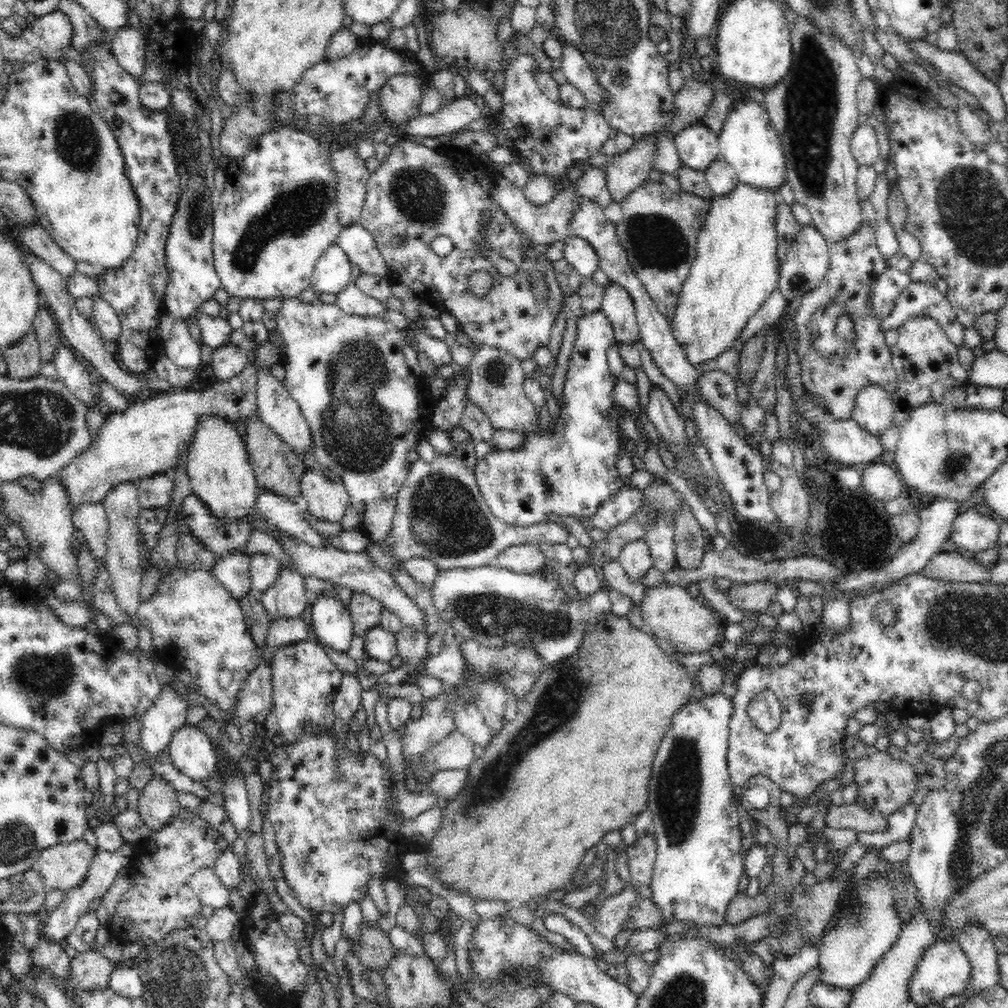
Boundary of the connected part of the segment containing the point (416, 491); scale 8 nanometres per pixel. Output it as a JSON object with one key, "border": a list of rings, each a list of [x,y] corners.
{"border":[[[436,455],[428,464],[419,459],[412,463],[410,473],[404,486],[396,496],[396,510],[393,528],[389,540],[380,548],[369,544],[363,551],[370,565],[390,574],[398,563],[404,563],[412,557],[431,560],[441,571],[451,568],[478,568],[494,563],[500,552],[506,548],[526,543],[566,544],[571,535],[565,526],[560,524],[534,524],[528,527],[512,527],[496,519],[488,503],[480,492],[474,469],[469,469],[452,455]]]}

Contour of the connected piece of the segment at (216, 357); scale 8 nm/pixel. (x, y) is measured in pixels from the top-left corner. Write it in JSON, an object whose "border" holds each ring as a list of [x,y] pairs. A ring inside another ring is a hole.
{"border":[[[232,343],[215,348],[211,366],[218,381],[230,380],[239,375],[250,360],[250,353]]]}

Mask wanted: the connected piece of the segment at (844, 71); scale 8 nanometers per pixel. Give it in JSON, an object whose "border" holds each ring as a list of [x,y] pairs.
{"border":[[[781,3],[792,42],[792,63],[784,78],[770,87],[762,101],[770,115],[774,130],[778,133],[785,156],[785,180],[792,187],[795,202],[804,204],[810,211],[811,225],[815,226],[829,242],[840,242],[854,234],[864,221],[864,214],[857,190],[856,159],[850,144],[859,120],[857,88],[863,76],[856,66],[857,57],[843,42],[837,42],[830,33],[820,31],[810,19],[790,9],[788,3]]]}

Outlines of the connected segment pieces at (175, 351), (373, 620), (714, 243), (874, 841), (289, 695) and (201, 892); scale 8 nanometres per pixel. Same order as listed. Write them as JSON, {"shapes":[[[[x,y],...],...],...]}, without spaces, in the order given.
{"shapes":[[[[184,320],[176,321],[171,328],[170,338],[164,343],[168,358],[176,366],[186,370],[198,370],[200,364],[200,345],[192,338]]],[[[353,593],[347,609],[354,623],[354,634],[363,636],[379,624],[383,604],[369,594]]],[[[742,182],[730,194],[710,200],[711,207],[697,238],[697,255],[678,294],[674,316],[669,321],[672,335],[692,366],[698,367],[700,363],[726,352],[726,349],[732,349],[748,320],[777,287],[780,262],[776,255],[776,208],[780,200],[780,195],[773,190],[755,188]]],[[[908,802],[900,810],[888,816],[888,830],[882,832],[864,833],[856,831],[856,842],[864,846],[872,845],[882,849],[889,844],[909,840],[909,834],[915,825],[918,807]]],[[[300,641],[277,648],[272,655],[272,708],[263,722],[266,736],[276,747],[293,745],[306,725],[320,725],[320,733],[334,725],[335,698],[343,676],[340,668],[316,642]]],[[[212,867],[196,872],[189,884],[194,893],[200,898],[202,905],[212,907],[214,911],[229,906],[229,890],[218,879]]]]}

